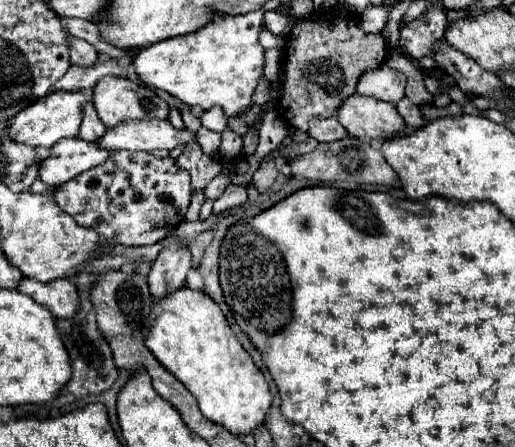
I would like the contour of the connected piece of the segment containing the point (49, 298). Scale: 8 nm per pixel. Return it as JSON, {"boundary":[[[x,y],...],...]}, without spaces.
{"boundary":[[[58,278],[52,282],[38,282],[38,280],[20,280],[18,292],[28,294],[38,304],[46,306],[56,318],[72,318],[78,308],[78,294],[70,280]]]}

